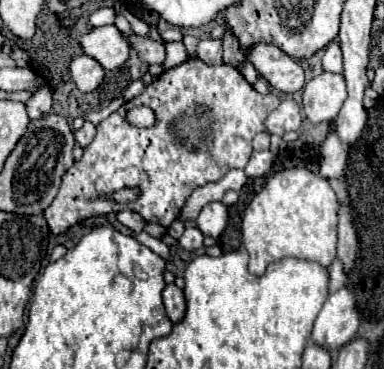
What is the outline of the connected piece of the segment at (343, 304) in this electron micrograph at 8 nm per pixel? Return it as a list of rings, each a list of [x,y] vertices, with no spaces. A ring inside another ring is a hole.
[[[344,287],[326,299],[314,321],[310,339],[328,351],[338,351],[356,335],[358,327],[360,311],[356,309],[354,293]]]

